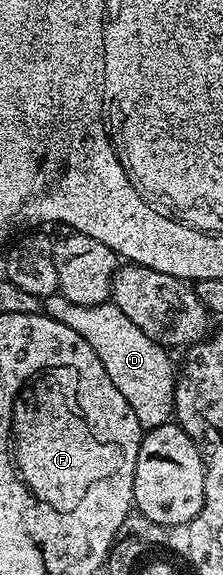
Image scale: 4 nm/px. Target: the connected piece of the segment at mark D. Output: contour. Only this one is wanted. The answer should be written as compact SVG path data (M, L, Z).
M55 294L45 297L44 312L56 322L64 322L64 326L76 330L76 334L80 334L80 338L84 338L88 342L88 346L92 346L92 350L96 350L96 358L100 358L104 370L108 370L108 378L112 378L112 386L116 386L116 390L120 390L120 394L124 394L124 402L128 402L128 406L132 406L132 414L136 414L136 422L140 422L143 430L171 423L174 416L176 364L170 361L171 353L167 349L152 342L152 338L148 338L148 334L144 334L144 330L140 330L140 326L134 325L112 302L96 306L80 306L80 302L68 302L68 298Z

